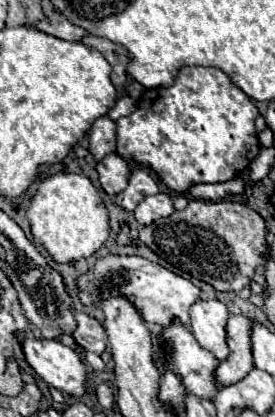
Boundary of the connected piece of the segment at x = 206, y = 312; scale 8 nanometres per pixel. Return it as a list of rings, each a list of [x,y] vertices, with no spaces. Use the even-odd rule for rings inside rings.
[[[199,300],[191,306],[191,330],[197,342],[209,350],[217,360],[227,360],[229,346],[227,346],[227,324],[229,312],[223,302],[219,300]]]

